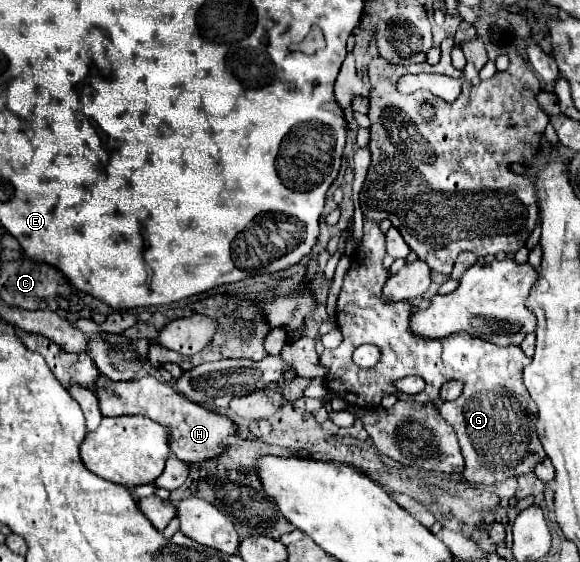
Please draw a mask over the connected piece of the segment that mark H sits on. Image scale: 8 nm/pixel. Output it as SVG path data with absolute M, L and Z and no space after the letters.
M99 375L93 389L99 411L105 417L119 417L119 415L145 415L159 425L167 427L169 431L169 447L173 455L185 463L195 463L209 459L217 453L221 453L223 443L227 437L235 433L235 425L223 417L217 415L185 397L181 397L171 385L157 381L155 377L143 377L137 381L111 381L109 391L109 379L105 375Z

